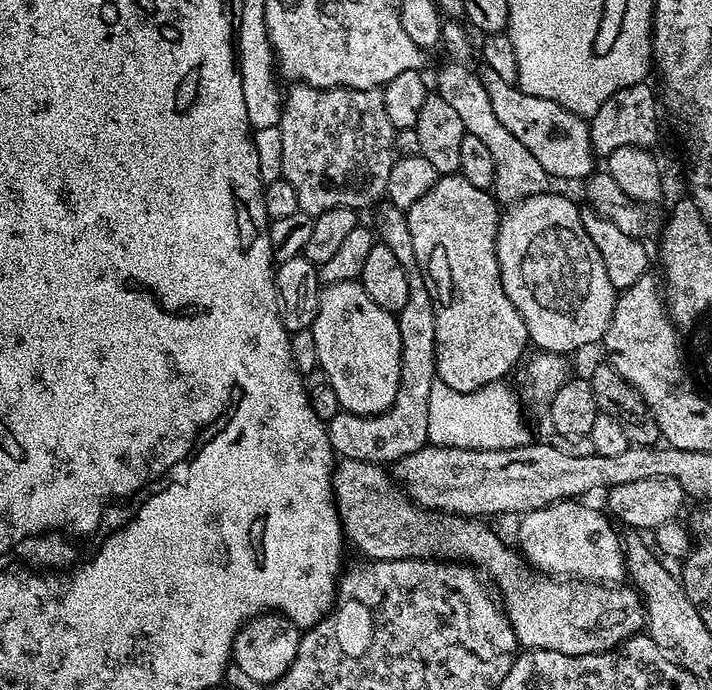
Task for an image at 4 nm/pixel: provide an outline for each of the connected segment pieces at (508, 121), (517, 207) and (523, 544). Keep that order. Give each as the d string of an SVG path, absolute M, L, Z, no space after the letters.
M481 67L478 75L494 106L494 118L498 118L498 122L502 122L502 126L506 126L506 130L534 154L549 177L584 182L591 176L594 153L585 117L575 116L570 110L558 106L558 102L550 102L550 98L534 98L534 94L526 94L516 84L502 82L502 78L489 68Z
M545 190L539 192L537 196L528 196L517 204L511 205L500 217L500 229L496 235L496 257L500 267L502 286L506 290L506 298L510 298L510 302L514 302L518 314L522 314L522 318L526 322L529 341L533 345L537 344L535 347L542 352L569 354L568 352L576 352L579 348L586 347L587 344L599 345L606 334L606 326L610 326L610 318L614 314L618 289L610 282L610 278L606 278L606 266L602 266L602 254L598 254L598 250L594 250L594 242L590 242L590 234L586 234L586 230L582 226L580 213L581 209L576 208L574 201L567 200L564 196L555 196L552 190Z
M576 498L559 500L557 504L523 513L519 517L518 548L529 565L539 573L552 578L571 578L576 582L599 582L608 586L613 583L612 576L625 575L622 536L612 529L613 521L603 511L600 513L584 503L588 502Z

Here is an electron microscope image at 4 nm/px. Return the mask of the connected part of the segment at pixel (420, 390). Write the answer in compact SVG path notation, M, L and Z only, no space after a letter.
M436 341L405 344L400 350L400 385L394 402L376 416L359 416L343 410L337 412L336 417L326 424L333 453L346 460L388 466L425 447L432 417L432 390L437 384Z

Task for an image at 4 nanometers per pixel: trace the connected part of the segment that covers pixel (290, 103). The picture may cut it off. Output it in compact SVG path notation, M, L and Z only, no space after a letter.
M293 83L292 88L287 90L283 97L283 108L281 110L281 120L279 130L282 134L282 177L286 182L290 182L290 186L294 186L294 194L298 194L298 206L301 212L308 213L309 216L315 218L321 216L326 210L334 210L335 208L355 208L363 210L368 208L376 199L383 197L388 190L390 182L390 170L394 166L394 162L398 159L395 148L395 136L397 129L392 127L390 118L386 118L386 106L384 105L384 93L379 88L367 88L366 90L358 90L357 88L311 88L309 84Z

